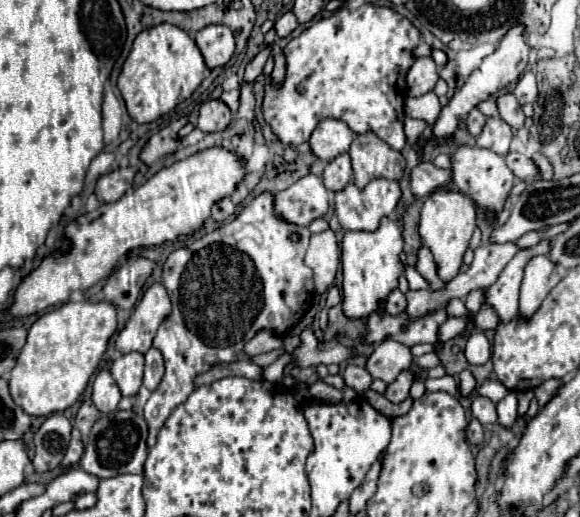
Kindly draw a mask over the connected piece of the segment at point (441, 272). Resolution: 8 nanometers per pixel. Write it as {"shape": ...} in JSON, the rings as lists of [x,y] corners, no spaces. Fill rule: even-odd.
{"shape":[[[438,189],[424,201],[418,233],[420,233],[422,245],[428,247],[430,253],[434,255],[438,277],[444,283],[448,283],[450,279],[454,279],[458,275],[464,251],[468,249],[468,241],[470,241],[474,229],[476,229],[476,205],[466,195]]]}

